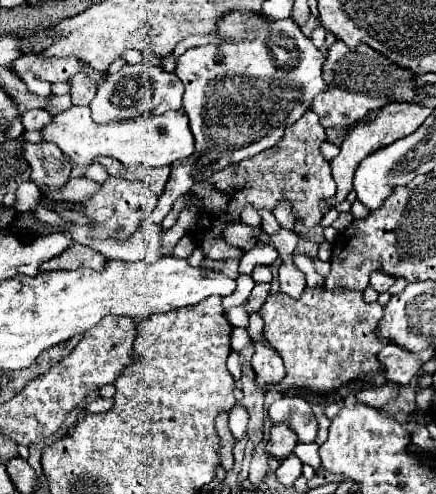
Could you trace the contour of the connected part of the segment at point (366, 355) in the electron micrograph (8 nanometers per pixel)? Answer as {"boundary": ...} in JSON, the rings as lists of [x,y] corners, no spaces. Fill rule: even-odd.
{"boundary":[[[307,287],[299,299],[277,291],[267,297],[261,307],[261,317],[265,321],[263,335],[271,347],[279,351],[287,369],[287,375],[281,381],[265,387],[269,391],[287,393],[291,389],[309,389],[315,393],[331,393],[361,375],[385,375],[385,369],[377,359],[377,353],[389,343],[377,335],[383,307],[377,301],[365,303],[361,291]]]}

